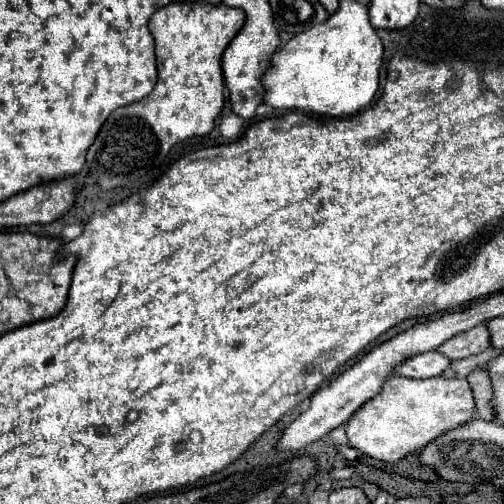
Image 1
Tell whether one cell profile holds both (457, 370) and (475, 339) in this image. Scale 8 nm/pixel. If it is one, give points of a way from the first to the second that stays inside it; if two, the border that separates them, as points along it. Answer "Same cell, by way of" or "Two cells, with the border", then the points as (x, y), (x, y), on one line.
Two cells, with the border (453, 361), (478, 355), (480, 354), (480, 352), (483, 352), (484, 350), (487, 350), (491, 347)

